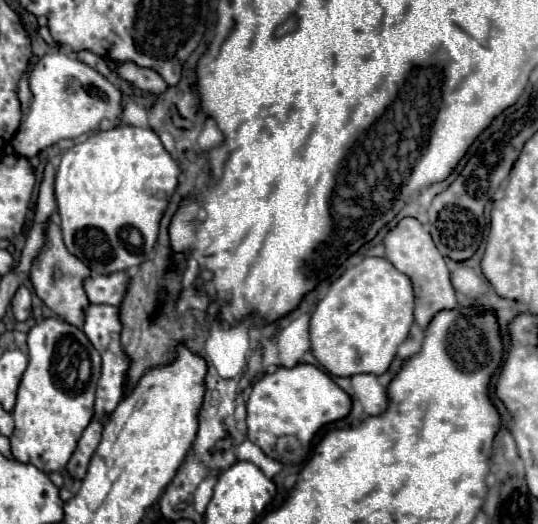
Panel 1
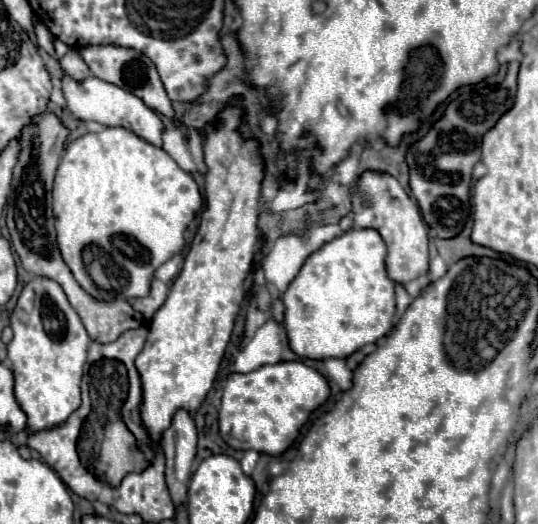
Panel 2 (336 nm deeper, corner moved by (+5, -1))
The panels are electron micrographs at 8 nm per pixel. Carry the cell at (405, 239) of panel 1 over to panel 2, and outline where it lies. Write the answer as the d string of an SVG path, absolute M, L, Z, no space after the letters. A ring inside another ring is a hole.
M364 171L358 179L358 185L352 189L350 201L352 201L354 225L372 227L384 237L388 247L386 269L392 281L406 285L408 281L428 271L428 225L426 221L422 221L418 207L410 201L408 193L392 175L378 171ZM366 195L372 195L370 201Z

